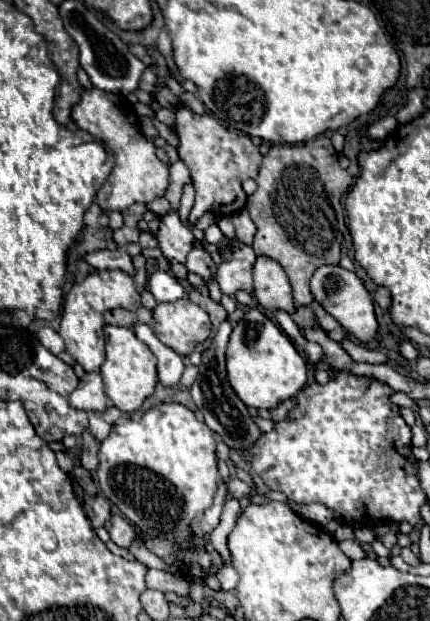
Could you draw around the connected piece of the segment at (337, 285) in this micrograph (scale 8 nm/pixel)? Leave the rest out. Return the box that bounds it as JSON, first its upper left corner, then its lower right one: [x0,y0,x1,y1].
[310,265,378,343]

